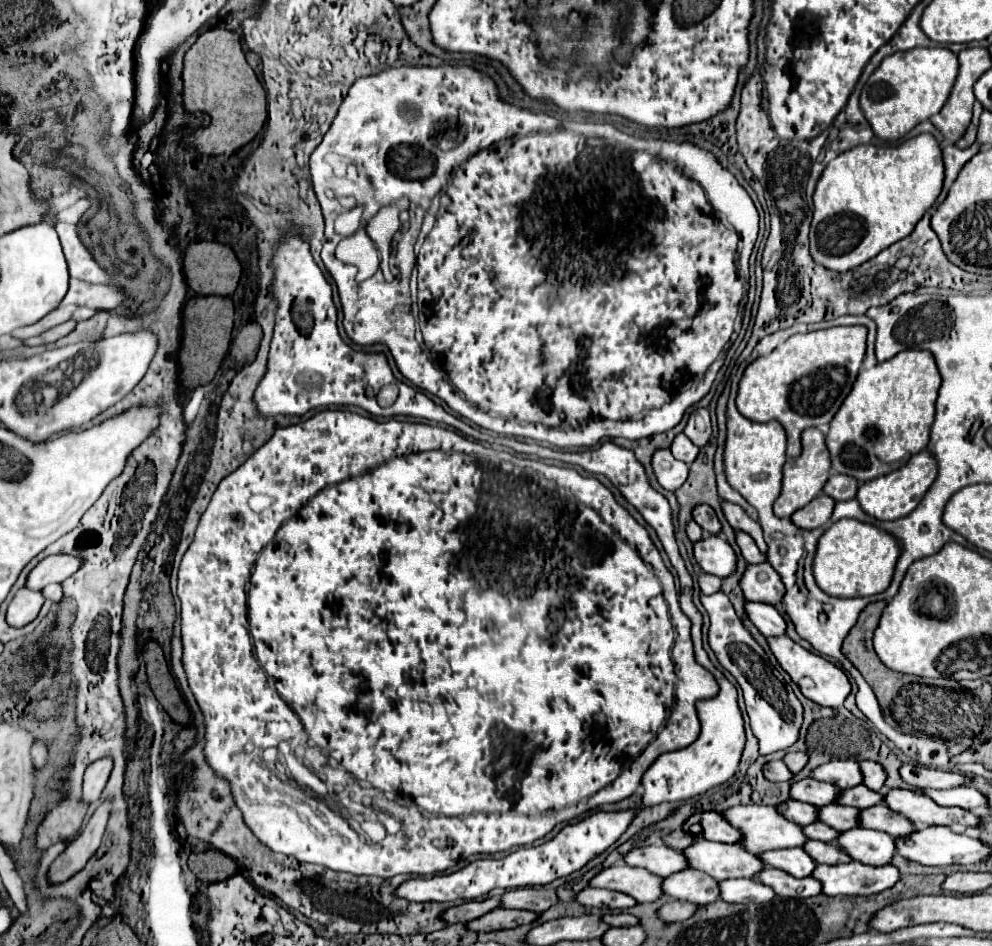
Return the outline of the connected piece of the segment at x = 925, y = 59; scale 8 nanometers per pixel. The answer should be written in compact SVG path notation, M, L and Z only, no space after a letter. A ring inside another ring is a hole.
M942 46L912 48L886 56L872 72L860 92L860 108L872 132L884 142L904 138L918 122L928 120L948 100L948 94L958 76L958 58Z

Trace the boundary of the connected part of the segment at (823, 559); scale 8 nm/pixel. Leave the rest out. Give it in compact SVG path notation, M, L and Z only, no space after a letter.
M852 518L838 520L818 538L818 548L812 564L814 580L822 592L838 598L858 598L884 592L892 580L894 564L898 560L900 546L894 536L884 530L864 524Z

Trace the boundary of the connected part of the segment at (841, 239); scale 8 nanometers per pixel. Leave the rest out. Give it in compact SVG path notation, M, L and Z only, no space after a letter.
M918 134L896 146L856 146L836 156L814 190L810 256L816 264L846 272L906 238L936 202L944 180L942 150L932 134Z

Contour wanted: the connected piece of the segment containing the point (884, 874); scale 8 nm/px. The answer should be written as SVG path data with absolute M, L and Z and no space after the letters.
M856 860L838 866L820 864L812 874L822 884L822 892L828 896L868 896L872 892L878 894L894 886L900 878L898 868L892 864L874 868Z

